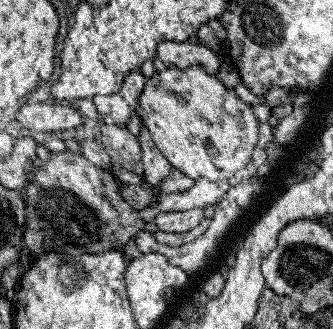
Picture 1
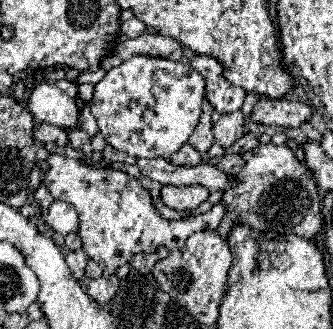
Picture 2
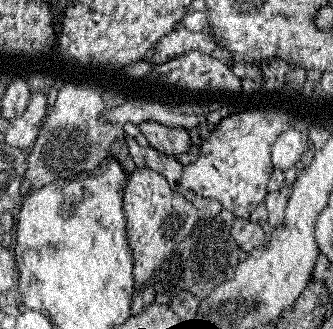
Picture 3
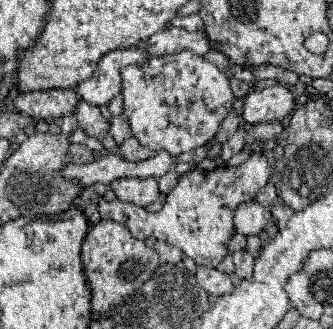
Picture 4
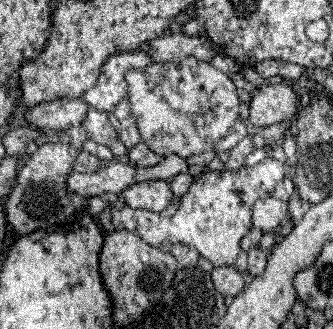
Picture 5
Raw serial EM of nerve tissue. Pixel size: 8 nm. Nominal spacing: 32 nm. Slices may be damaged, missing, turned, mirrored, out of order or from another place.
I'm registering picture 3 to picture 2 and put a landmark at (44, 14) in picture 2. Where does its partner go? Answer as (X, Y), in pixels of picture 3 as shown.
(287, 1)

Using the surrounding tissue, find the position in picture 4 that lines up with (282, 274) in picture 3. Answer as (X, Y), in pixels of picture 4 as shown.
(249, 319)

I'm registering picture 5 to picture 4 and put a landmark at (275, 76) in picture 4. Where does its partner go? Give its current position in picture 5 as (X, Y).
(278, 73)

